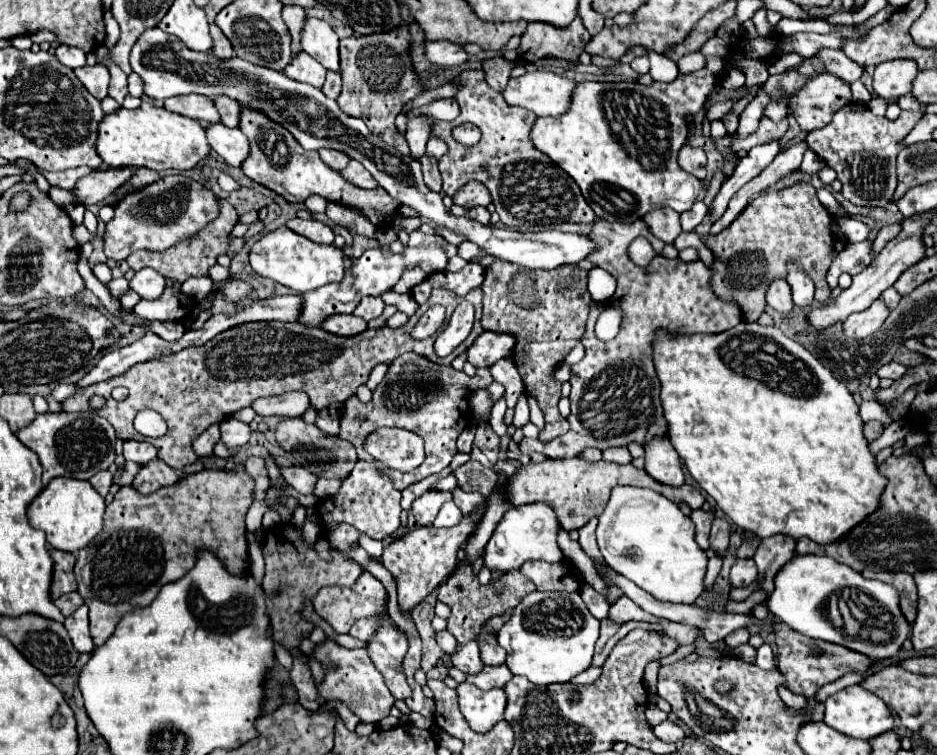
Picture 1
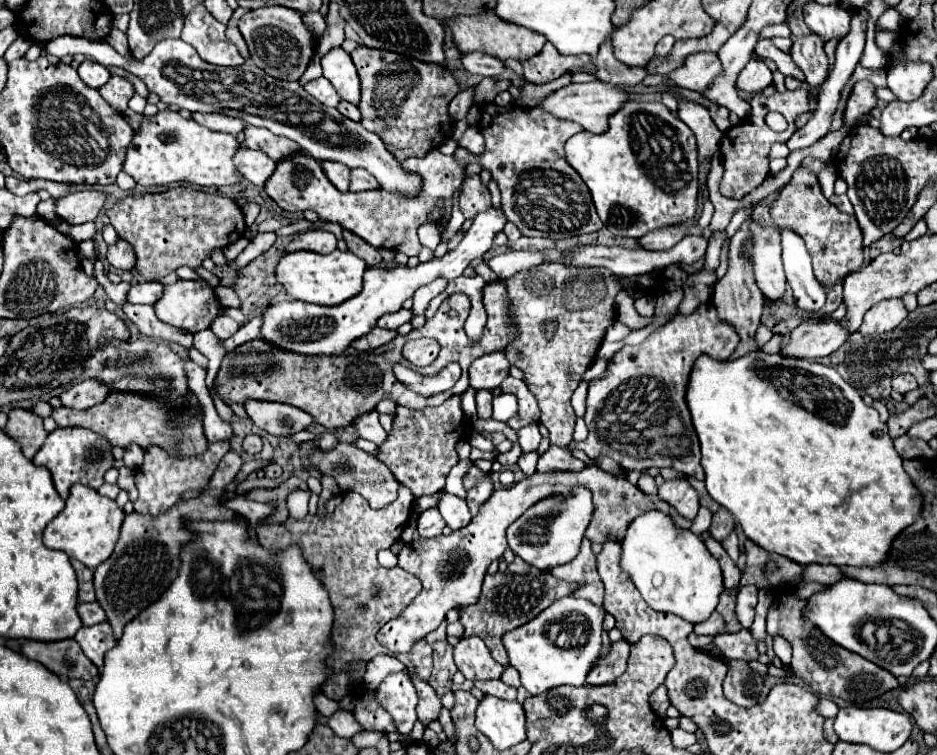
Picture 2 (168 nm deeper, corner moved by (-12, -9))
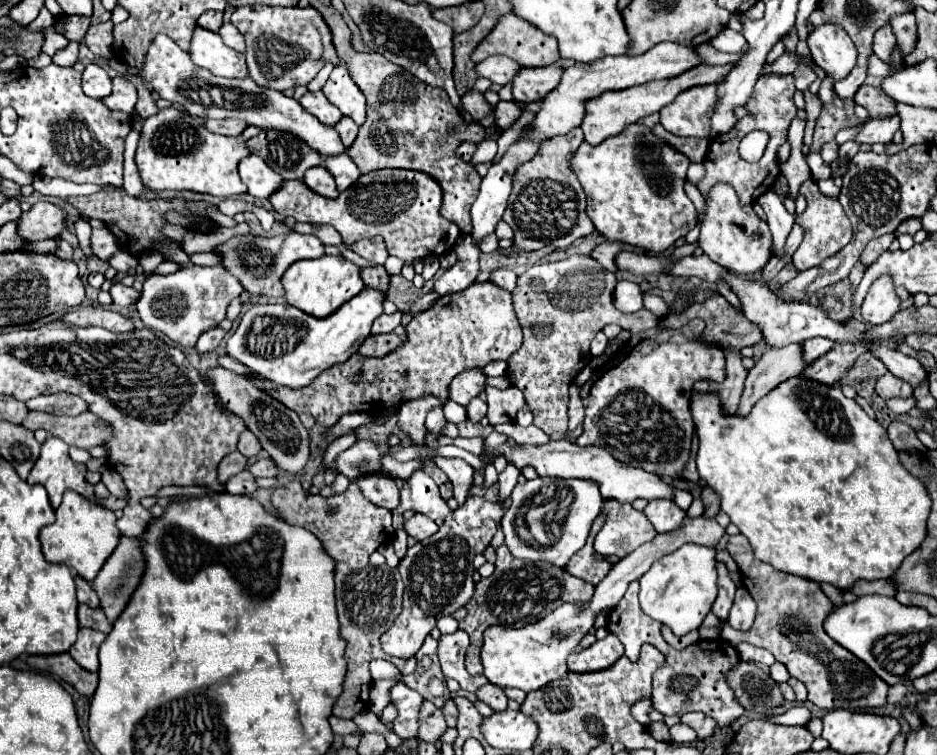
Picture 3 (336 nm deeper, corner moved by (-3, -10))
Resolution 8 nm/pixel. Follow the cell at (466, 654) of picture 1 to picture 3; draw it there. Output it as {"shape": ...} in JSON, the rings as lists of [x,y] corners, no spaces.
{"shape":[[[455,631],[451,635],[441,635],[439,639],[439,663],[443,675],[455,679],[461,689],[475,693],[481,685],[487,683],[483,675],[469,675],[465,669],[465,651],[469,647],[469,637],[465,631]]]}

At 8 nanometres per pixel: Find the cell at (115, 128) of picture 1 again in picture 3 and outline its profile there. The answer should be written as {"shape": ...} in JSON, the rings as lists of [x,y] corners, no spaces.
{"shape":[[[167,107],[143,121],[135,163],[143,185],[151,191],[187,189],[195,193],[231,197],[247,193],[247,187],[237,173],[237,163],[247,155],[249,149],[241,137],[211,133],[203,127],[203,119],[183,115],[175,107]]]}

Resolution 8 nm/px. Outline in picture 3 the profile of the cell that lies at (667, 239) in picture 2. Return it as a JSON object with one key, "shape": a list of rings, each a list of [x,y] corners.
{"shape":[[[605,241],[605,243],[597,245],[597,247],[591,251],[591,257],[593,257],[595,261],[599,261],[601,265],[605,265],[609,271],[613,271],[611,259],[613,259],[623,247],[625,247],[623,243],[617,243],[617,241]]]}

